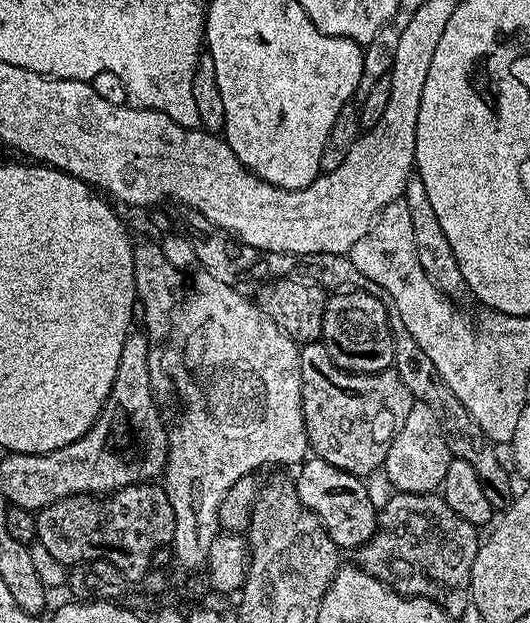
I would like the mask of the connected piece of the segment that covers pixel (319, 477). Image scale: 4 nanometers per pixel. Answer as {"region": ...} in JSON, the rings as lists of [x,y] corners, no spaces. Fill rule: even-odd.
{"region":[[[315,456],[309,457],[298,471],[300,475],[294,479],[296,495],[302,499],[304,506],[315,510],[316,515],[324,521],[328,535],[336,542],[337,547],[359,547],[377,533],[377,507],[368,499],[368,487],[357,475],[334,468],[326,460]],[[352,518],[356,518],[356,522],[352,522]]]}

